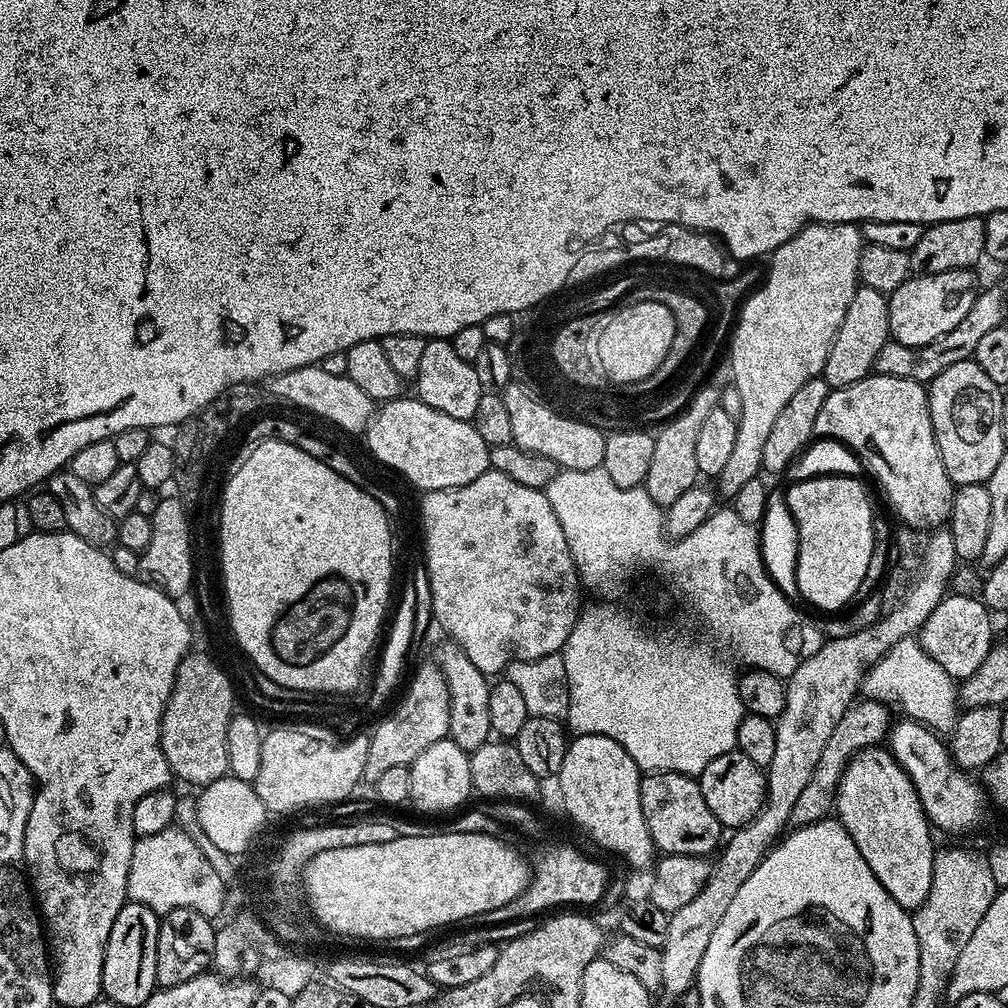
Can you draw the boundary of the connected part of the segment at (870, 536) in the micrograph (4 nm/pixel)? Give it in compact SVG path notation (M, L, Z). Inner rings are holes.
M822 476L792 482L786 488L790 514L797 524L797 590L801 597L805 596L814 607L824 612L836 612L853 603L858 586L862 586L862 578L866 578L870 566L870 554L876 541L874 513L872 500L860 482L855 476Z

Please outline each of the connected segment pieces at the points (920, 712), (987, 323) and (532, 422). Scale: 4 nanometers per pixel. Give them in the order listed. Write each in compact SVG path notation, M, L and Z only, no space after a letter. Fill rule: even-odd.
M909 638L898 642L888 653L890 653L890 664L894 668L898 668L898 674L902 674L898 678L900 678L900 682L904 682L904 684L898 684L900 688L904 686L904 690L900 690L894 696L890 692L890 706L900 707L904 711L901 713L905 717L927 724L929 728L937 733L951 733L956 726L958 715L957 681L926 652L919 639ZM900 666L904 666L906 670L900 672ZM916 668L918 668L918 672L916 672ZM916 674L920 676L918 680L916 680Z
M988 288L984 292L983 289L977 295L974 306L970 306L966 318L962 318L962 322L954 330L950 330L950 334L942 334L942 338L938 338L926 346L902 346L902 342L889 339L888 344L882 346L882 350L878 350L875 375L906 378L927 386L934 378L938 378L938 374L942 374L942 370L946 370L946 366L954 366L954 362L973 359L978 342L990 330L1001 327L1004 323L1003 290Z
M519 382L509 384L503 389L502 395L506 402L506 410L510 413L510 427L514 429L512 443L517 448L542 454L561 469L594 470L603 465L606 450L605 433L597 425L582 421L573 424L571 421L560 420L549 412L543 399L535 400Z

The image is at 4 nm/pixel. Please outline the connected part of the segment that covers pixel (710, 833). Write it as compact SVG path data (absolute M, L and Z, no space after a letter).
M649 772L640 778L640 801L652 843L663 855L707 857L721 847L722 826L702 798L699 779L677 772Z

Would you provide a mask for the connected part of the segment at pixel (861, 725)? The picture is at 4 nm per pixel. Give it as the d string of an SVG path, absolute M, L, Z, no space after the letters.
M867 698L857 699L842 714L838 726L834 726L834 734L830 734L830 742L826 742L826 750L822 750L822 758L818 758L818 766L812 775L812 782L802 790L798 802L794 802L791 823L796 826L816 824L825 819L833 811L836 803L836 786L840 782L840 776L844 773L844 765L852 759L856 753L864 748L875 748L887 737L893 723L889 705Z

